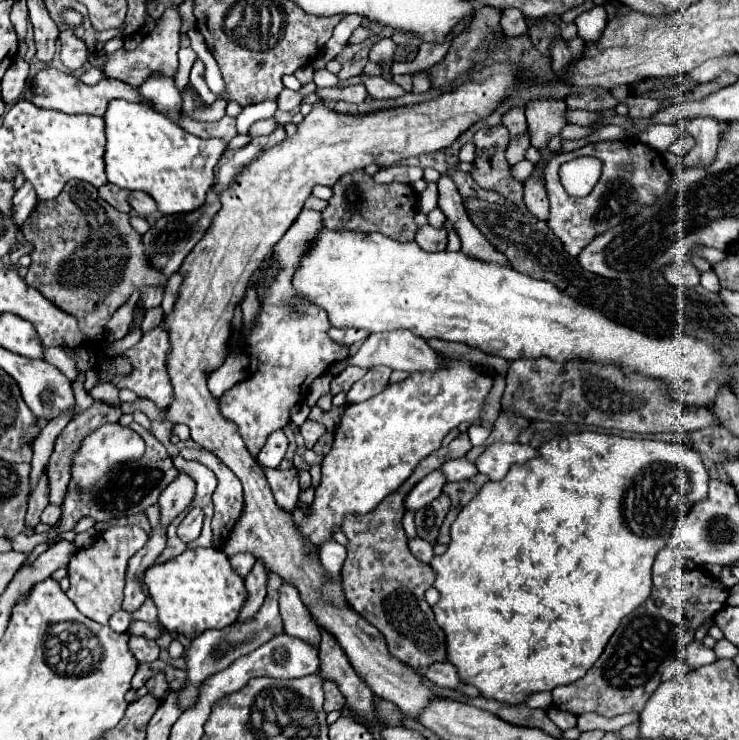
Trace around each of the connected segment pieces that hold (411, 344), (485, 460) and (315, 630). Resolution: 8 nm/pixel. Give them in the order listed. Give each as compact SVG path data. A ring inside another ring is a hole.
M395 329L395 331L385 331L385 333L371 333L361 345L361 349L351 359L345 359L343 363L359 365L365 369L385 365L385 367L401 369L401 371L423 371L423 369L431 371L439 367L439 355L425 343L425 339L413 335L407 329Z
M491 443L475 461L479 473L485 473L491 481L499 481L507 475L513 463L525 463L535 457L537 451L521 443Z
M283 583L281 591L279 591L279 613L283 619L283 631L289 637L297 637L315 649L319 647L319 643L321 643L319 627L313 621L307 607L303 605L303 601L299 599L295 587L291 587L287 583Z

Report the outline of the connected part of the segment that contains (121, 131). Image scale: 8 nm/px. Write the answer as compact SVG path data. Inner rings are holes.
M125 99L109 101L103 119L107 137L103 159L109 183L151 193L163 215L187 213L205 203L205 195L213 185L213 169L227 147L223 139L197 139L151 105Z

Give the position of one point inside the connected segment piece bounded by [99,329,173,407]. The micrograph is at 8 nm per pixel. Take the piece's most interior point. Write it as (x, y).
(149, 379)

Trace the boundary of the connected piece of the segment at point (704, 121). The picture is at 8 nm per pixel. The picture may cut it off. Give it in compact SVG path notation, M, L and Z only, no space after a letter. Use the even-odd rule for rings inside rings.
M695 117L689 123L679 123L683 135L695 139L695 147L683 157L687 167L707 167L715 161L719 149L719 121L711 117Z

